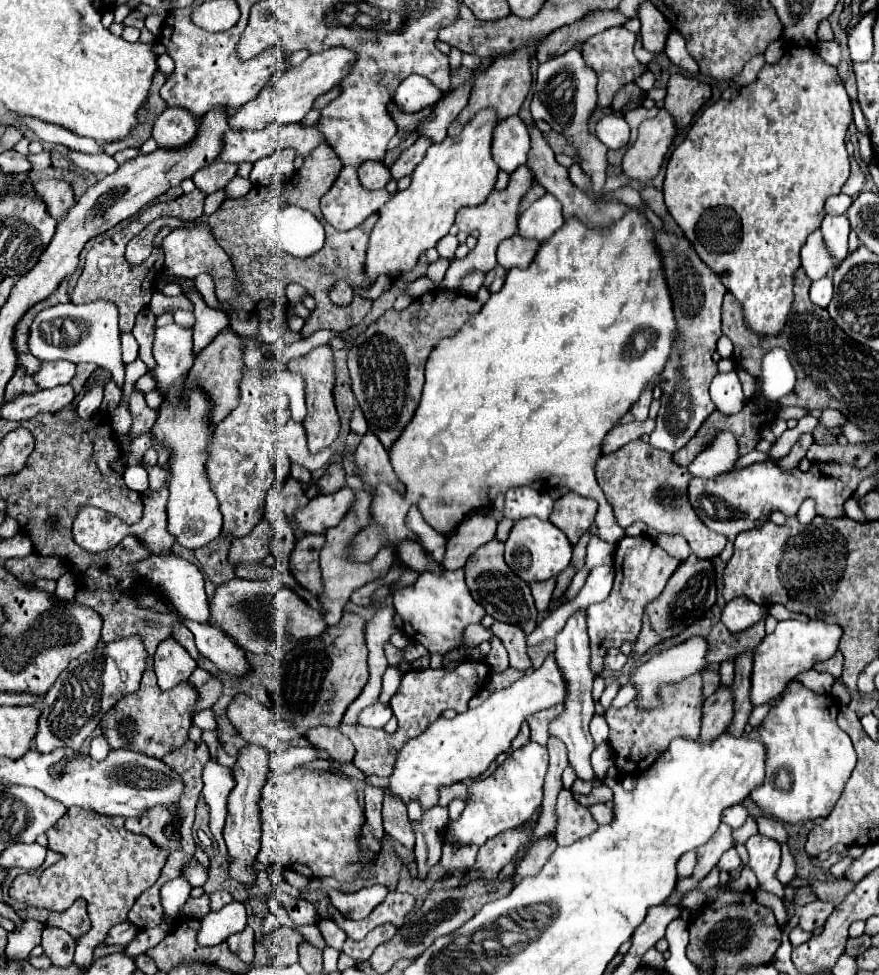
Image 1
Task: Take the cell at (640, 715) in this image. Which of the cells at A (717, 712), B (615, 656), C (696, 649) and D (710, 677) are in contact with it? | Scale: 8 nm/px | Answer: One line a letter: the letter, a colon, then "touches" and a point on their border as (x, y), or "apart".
A: touches (701, 718)
B: apart
C: touches (660, 688)
D: touches (701, 686)

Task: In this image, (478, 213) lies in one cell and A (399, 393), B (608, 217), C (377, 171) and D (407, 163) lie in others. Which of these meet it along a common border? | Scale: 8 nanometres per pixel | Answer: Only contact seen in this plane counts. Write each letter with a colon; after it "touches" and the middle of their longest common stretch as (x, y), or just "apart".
A: touches (448, 288)
B: touches (530, 172)
C: apart
D: apart

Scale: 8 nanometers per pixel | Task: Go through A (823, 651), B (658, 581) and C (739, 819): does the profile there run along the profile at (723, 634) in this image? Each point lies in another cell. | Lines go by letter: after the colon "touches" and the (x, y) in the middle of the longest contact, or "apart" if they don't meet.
A: touches (759, 643)
B: apart
C: apart

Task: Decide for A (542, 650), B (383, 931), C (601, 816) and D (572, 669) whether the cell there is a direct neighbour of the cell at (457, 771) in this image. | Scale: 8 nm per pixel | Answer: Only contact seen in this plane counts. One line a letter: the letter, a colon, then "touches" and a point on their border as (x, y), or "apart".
A: touches (544, 661)
B: apart
C: apart
D: touches (561, 676)

